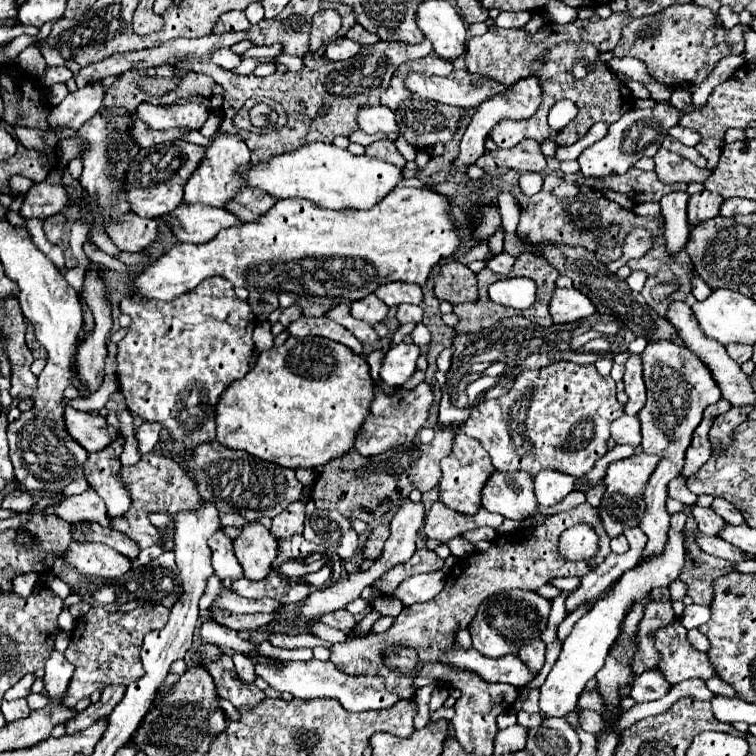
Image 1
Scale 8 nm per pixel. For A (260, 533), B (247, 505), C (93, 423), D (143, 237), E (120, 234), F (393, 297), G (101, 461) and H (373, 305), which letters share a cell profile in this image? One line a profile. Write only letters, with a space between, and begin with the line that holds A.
A
B
C
D E
F
G
H

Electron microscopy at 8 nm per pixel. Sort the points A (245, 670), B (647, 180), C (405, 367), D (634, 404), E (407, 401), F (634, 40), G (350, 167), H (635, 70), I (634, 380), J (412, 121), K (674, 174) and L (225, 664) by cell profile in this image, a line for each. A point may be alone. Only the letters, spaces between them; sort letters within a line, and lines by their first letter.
A
B
C
D I
E
F
G
H
J
K
L

